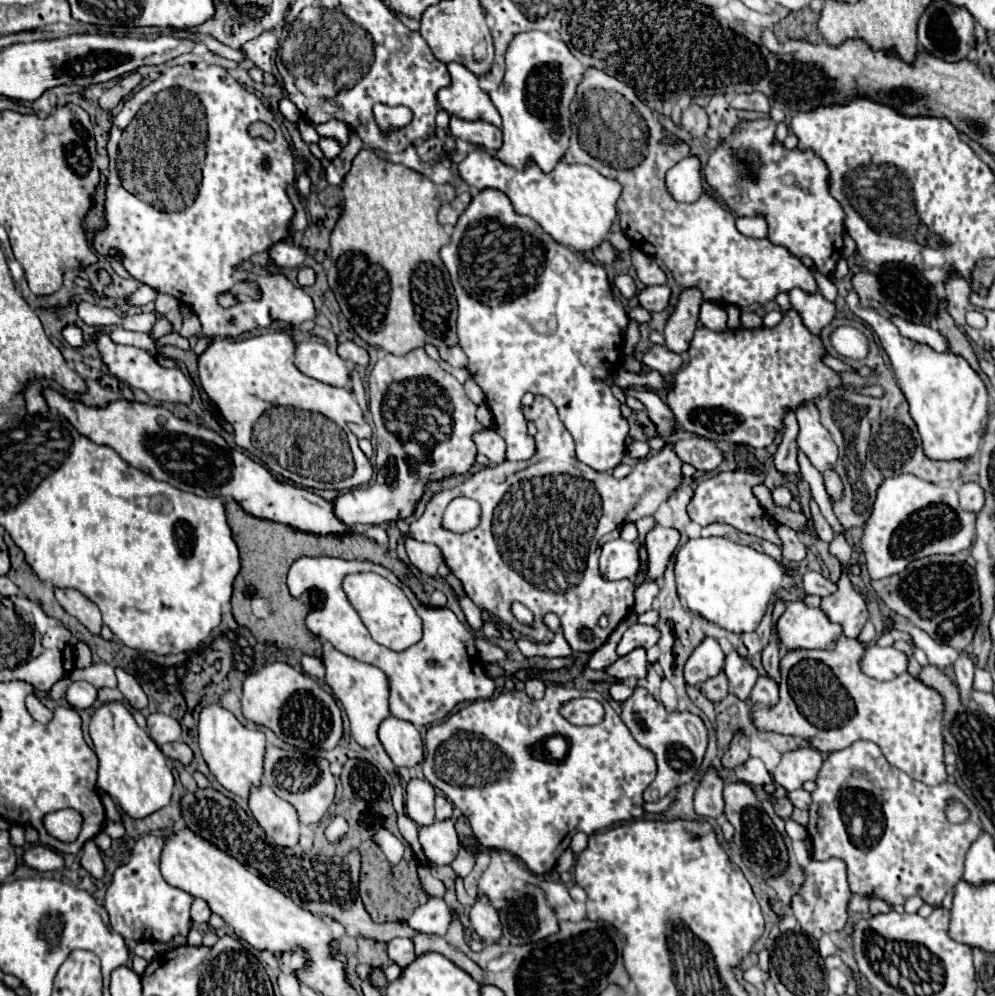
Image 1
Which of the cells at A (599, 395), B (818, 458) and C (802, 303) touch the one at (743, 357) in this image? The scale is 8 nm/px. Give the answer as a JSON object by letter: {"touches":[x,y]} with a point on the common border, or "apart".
{"A":"apart","B":{"touches":[802,401]},"C":{"touches":[803,322]}}

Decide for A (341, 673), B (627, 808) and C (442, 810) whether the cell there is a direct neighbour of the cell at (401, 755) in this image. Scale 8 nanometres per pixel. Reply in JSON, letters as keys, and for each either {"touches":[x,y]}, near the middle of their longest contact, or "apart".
{"A":{"touches":[381,742]},"B":{"touches":[424,751]},"C":"apart"}

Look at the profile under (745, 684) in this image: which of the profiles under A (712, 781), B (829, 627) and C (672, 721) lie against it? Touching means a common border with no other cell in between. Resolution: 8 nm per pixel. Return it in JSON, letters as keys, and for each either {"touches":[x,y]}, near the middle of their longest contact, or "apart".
{"A":"apart","B":"apart","C":"apart"}

